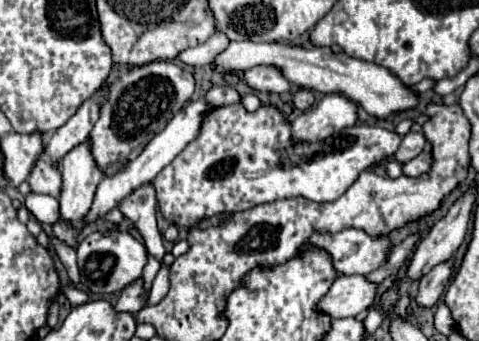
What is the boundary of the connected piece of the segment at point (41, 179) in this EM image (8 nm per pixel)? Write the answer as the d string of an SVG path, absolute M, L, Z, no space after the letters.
M38 159L28 177L28 183L34 193L48 193L52 197L58 197L60 185L62 185L62 175L60 175L60 169L56 169L50 161Z

